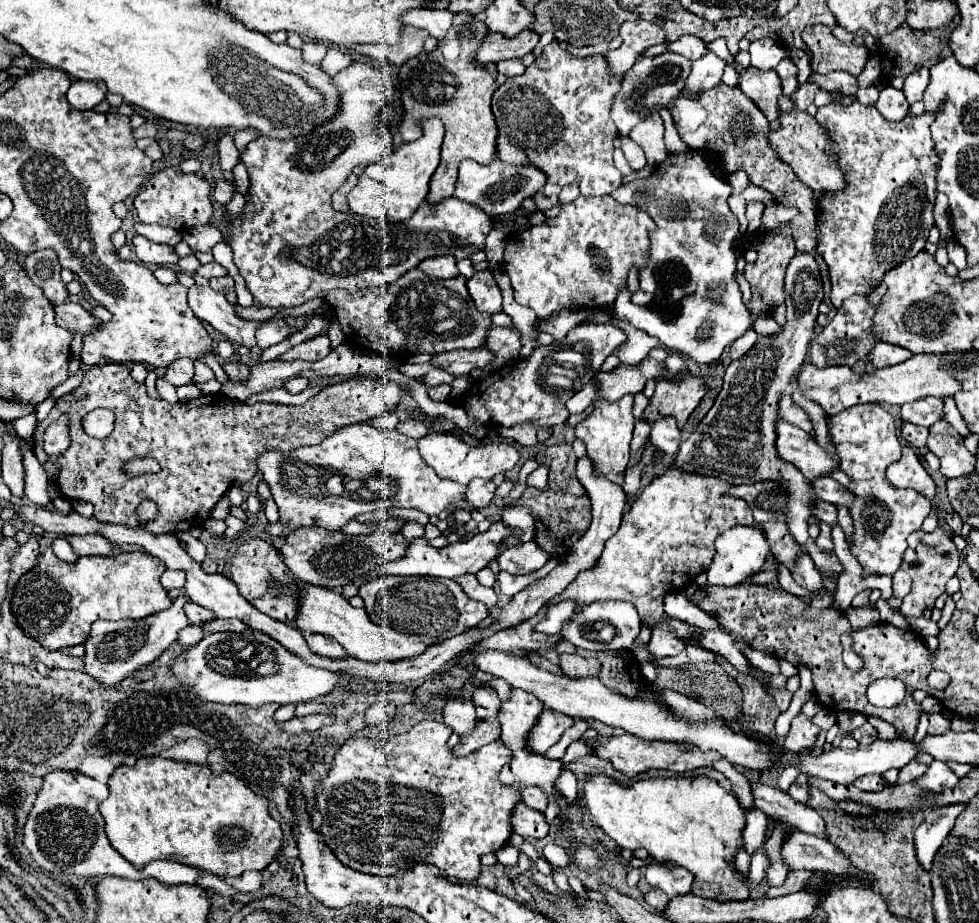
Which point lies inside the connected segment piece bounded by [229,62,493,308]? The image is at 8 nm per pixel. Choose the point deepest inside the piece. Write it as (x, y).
(288, 216)

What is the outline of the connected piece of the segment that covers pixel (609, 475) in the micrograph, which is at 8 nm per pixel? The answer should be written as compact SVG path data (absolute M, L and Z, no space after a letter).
M633 394L623 396L619 402L597 402L595 410L575 428L575 436L587 448L587 458L593 464L593 472L619 486L623 486L623 476L629 464L629 444L635 426L631 408L633 408Z

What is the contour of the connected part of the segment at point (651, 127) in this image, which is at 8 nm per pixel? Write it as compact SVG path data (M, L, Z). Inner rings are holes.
M651 114L651 118L647 118L639 126L635 126L635 130L631 130L631 134L629 134L629 138L643 148L647 162L653 168L659 166L659 162L663 162L669 156L665 142L663 142L663 132L665 132L665 126L663 126L661 116Z

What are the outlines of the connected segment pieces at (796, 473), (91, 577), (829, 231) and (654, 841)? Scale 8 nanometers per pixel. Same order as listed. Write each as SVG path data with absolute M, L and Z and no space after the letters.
M797 252L787 268L785 276L785 304L787 304L787 322L783 326L783 332L779 336L759 338L755 348L751 348L743 358L733 360L727 366L723 388L713 404L713 408L707 412L707 416L697 424L695 432L681 442L681 448L675 456L675 466L707 474L707 476L719 476L733 484L751 484L759 480L775 480L775 482L787 482L791 490L791 522L787 524L793 538L807 546L809 556L813 558L815 566L827 574L839 574L843 572L843 566L839 564L835 554L821 552L813 540L809 540L807 534L807 518L813 516L815 510L815 492L809 482L801 474L797 466L791 462L781 460L777 452L777 420L779 420L779 400L781 394L787 390L791 380L797 376L799 366L803 364L807 356L807 348L811 342L811 336L815 332L819 304L823 302L823 282L821 272L815 256L811 252Z
M47 546L39 558L37 566L25 572L17 586L15 594L11 598L11 610L15 614L17 626L25 632L25 636L37 640L45 650L61 650L67 646L77 646L87 640L89 626L95 620L139 620L147 618L155 612L161 612L171 606L171 598L167 596L167 590L163 590L159 576L165 572L163 562L157 558L151 558L151 554L145 552L127 552L117 556L81 556L77 562L61 562L51 546Z
M827 104L821 106L815 114L819 124L823 124L835 146L827 148L827 152L835 152L839 162L847 174L849 188L845 192L823 194L817 210L817 250L825 258L831 274L831 304L835 308L853 294L869 294L873 284L879 284L883 274L893 266L913 258L925 248L929 238L929 230L933 228L933 206L935 206L935 166L939 162L929 126L935 118L931 114L907 116L901 122L885 120L873 106L867 108L863 104Z
M591 772L585 776L583 790L579 794L581 804L587 808L587 812L597 820L599 828L611 836L621 848L637 850L645 848L649 856L655 862L675 862L689 872L695 874L693 890L691 894L705 898L705 900L745 900L751 896L751 890L743 884L743 880L737 880L733 876L733 866L729 862L735 860L737 850L743 846L741 832L745 826L745 814L733 794L729 794L725 788L721 788L715 780L707 776L673 776L673 778L645 778L629 782L627 786L621 786L617 780L601 774Z

